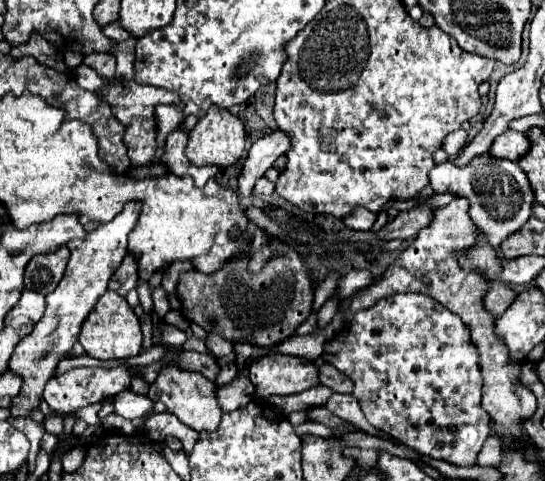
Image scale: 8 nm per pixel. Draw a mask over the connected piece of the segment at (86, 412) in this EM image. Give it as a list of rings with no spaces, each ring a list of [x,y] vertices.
[[[90,404],[90,406],[86,406],[86,408],[82,408],[82,410],[78,410],[78,412],[72,412],[72,414],[58,414],[58,416],[62,416],[62,418],[68,418],[68,416],[74,416],[74,418],[82,418],[82,420],[86,420],[88,424],[98,424],[96,422],[96,414],[100,412],[100,404]]]

